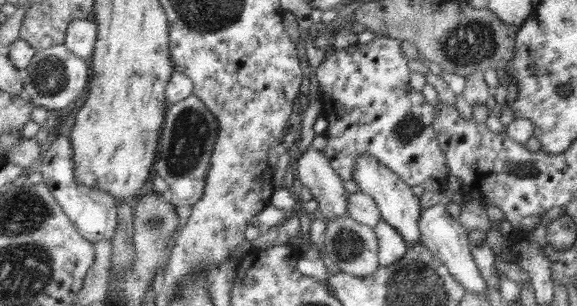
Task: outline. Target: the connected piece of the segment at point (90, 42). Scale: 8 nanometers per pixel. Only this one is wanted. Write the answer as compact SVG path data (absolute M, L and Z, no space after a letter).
M93 19L76 20L69 25L65 45L79 58L91 58L98 41L98 24Z

